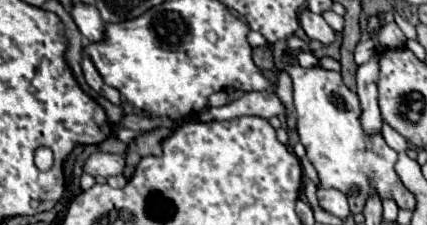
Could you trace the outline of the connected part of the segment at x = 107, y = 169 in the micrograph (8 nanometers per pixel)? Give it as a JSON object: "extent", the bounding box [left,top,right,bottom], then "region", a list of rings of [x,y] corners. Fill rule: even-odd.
{"extent":[85,152,125,178],"region":[[[95,152],[85,162],[85,172],[89,172],[91,176],[103,176],[103,178],[123,174],[123,168],[125,168],[125,158],[121,154]]]}

